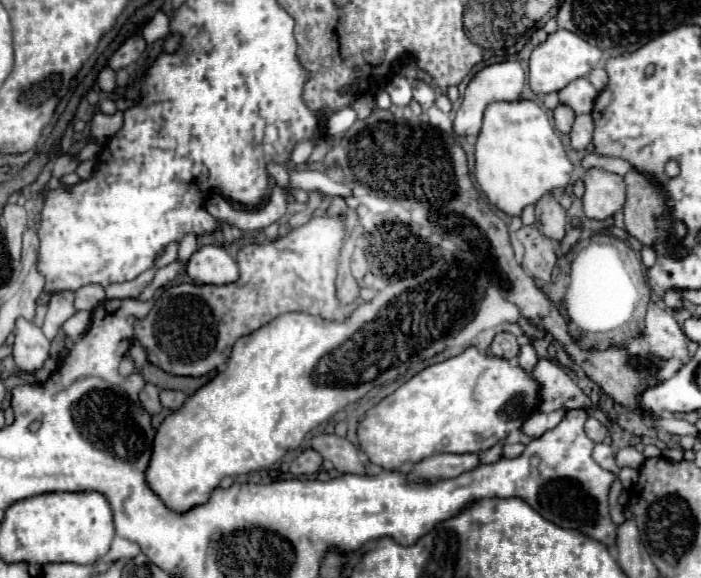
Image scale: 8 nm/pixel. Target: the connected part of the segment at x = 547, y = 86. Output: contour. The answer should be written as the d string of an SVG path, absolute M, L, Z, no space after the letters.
M557 29L555 33L547 35L547 39L537 45L529 59L529 87L535 95L545 95L551 91L561 91L569 81L585 77L593 67L603 61L603 51L593 47L591 43L583 41L581 37L573 35L567 29Z

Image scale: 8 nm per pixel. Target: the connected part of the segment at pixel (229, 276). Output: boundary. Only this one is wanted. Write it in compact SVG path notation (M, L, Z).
M203 245L199 247L187 261L185 273L195 283L213 283L225 285L233 283L239 275L235 259L225 253L219 245Z

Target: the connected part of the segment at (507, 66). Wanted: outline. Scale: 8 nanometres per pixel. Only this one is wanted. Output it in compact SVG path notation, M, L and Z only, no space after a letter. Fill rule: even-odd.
M503 61L503 63L493 63L493 65L485 65L481 71L477 71L465 93L461 99L461 105L457 109L455 121L453 121L453 133L455 135L477 135L477 131L481 129L481 119L483 119L483 111L491 101L515 101L519 99L521 91L525 85L525 71L521 67L519 61Z

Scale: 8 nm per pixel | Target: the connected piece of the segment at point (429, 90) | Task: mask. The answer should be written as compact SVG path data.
M415 79L413 81L413 89L415 89L415 95L413 97L419 101L419 105L423 109L427 109L427 107L433 105L433 99L435 99L435 87L433 85L427 85L425 81Z

